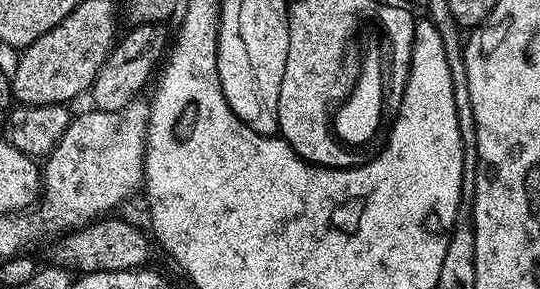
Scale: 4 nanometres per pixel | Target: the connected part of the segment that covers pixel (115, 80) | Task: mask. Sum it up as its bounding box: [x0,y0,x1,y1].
[89,21,169,111]

